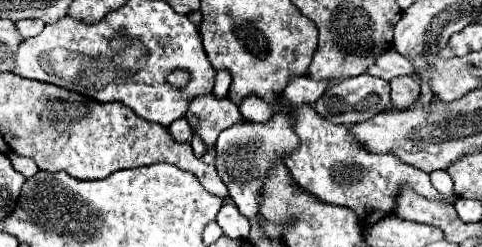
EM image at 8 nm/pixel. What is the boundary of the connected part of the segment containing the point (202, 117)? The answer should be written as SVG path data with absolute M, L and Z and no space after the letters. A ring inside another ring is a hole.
M213 93L195 97L189 111L199 117L197 133L207 143L207 149L213 149L221 129L243 121L243 117L241 117L239 109L235 107L235 103L231 103L229 99L219 101L219 99L215 99Z

